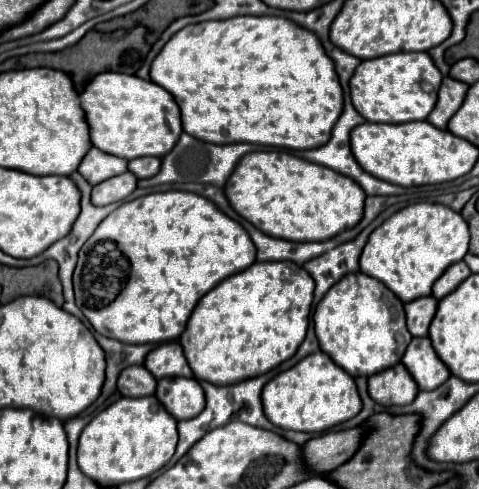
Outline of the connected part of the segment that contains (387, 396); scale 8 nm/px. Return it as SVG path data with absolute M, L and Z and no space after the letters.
M396 364L368 378L368 394L380 406L406 406L416 398L418 386L406 368Z

